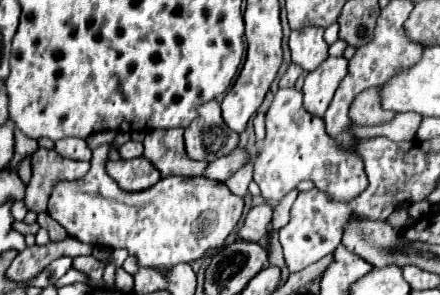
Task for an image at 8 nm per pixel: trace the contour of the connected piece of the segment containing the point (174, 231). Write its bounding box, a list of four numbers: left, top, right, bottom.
[48,144,244,270]

